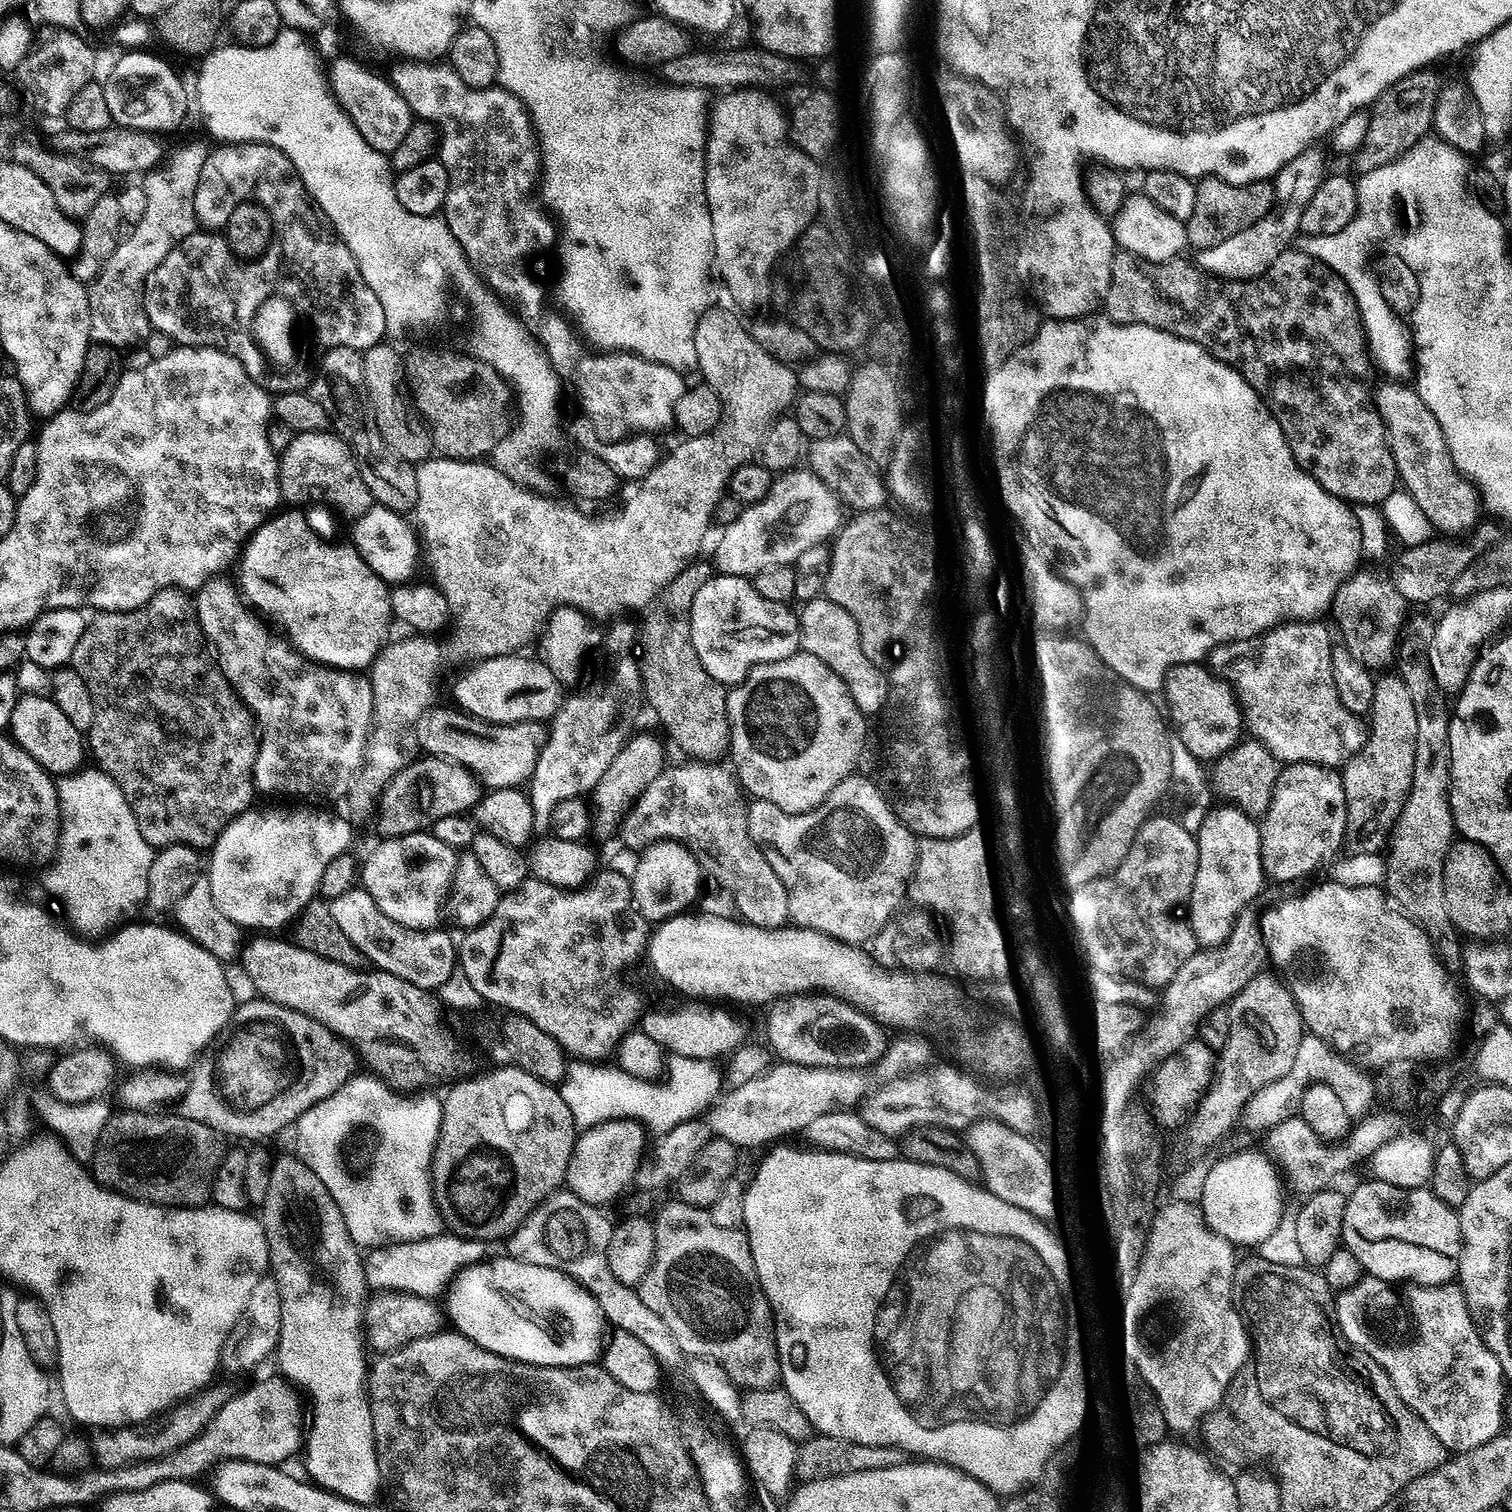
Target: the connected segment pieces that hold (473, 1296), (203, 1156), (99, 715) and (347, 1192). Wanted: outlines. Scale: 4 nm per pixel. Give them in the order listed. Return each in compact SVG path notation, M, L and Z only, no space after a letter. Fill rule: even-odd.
M511 1256L498 1258L497 1260L483 1260L480 1263L461 1268L448 1285L446 1289L447 1296L448 1312L446 1308L446 1316L447 1319L448 1316L452 1319L451 1327L455 1331L462 1333L466 1338L470 1338L474 1344L485 1348L488 1352L505 1356L511 1360L520 1360L524 1364L537 1364L538 1366L550 1366L551 1368L573 1368L574 1366L582 1366L583 1364L594 1364L597 1363L598 1357L601 1355L602 1344L596 1341L600 1336L600 1332L588 1321L588 1304L590 1308L590 1298L576 1281L571 1280L564 1272L559 1272L546 1266L534 1266L530 1262L513 1260Z
M125 1111L112 1114L98 1138L90 1171L103 1188L121 1192L132 1200L147 1200L163 1208L202 1208L212 1195L212 1179L222 1159L222 1136L202 1122L190 1121L179 1114L155 1116L155 1111Z
M160 588L140 608L129 612L96 612L84 625L84 633L74 646L70 666L82 678L88 696L92 699L92 721L86 733L86 748L94 759L95 767L115 782L122 792L134 818L142 838L153 848L159 850L169 848L172 844L185 844L187 848L208 850L218 834L226 825L253 807L254 787L252 768L257 753L258 729L254 717L247 706L232 691L226 678L216 667L213 657L206 651L206 643L200 626L196 623L193 605L183 591L178 588Z
M359 1076L349 1079L295 1120L295 1155L322 1182L336 1203L346 1230L353 1234L359 1233L359 1228L364 1231L364 1236L355 1237L357 1248L371 1250L437 1235L442 1228L439 1213L433 1214L432 1218L424 1218L426 1202L414 1208L412 1202L406 1202L406 1194L410 1194L410 1190L416 1192L416 1202L418 1198L429 1195L426 1186L414 1178L428 1174L436 1134L440 1131L441 1097L412 1096L416 1094L408 1094L406 1098L395 1096L383 1079L371 1080L368 1076ZM360 1122L374 1128L378 1134L384 1134L384 1146L376 1148L378 1154L370 1154L370 1158L378 1156L378 1166L372 1168L368 1182L366 1176L364 1182L360 1178L352 1178L342 1162L342 1144L348 1144L348 1134ZM356 1212L360 1215L361 1224L356 1221Z

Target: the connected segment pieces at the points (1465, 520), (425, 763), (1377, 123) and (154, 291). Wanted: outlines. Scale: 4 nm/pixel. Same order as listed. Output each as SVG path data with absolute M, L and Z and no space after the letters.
M1386 382L1381 389L1376 392L1376 405L1383 418L1385 427L1388 430L1389 443L1392 445L1392 453L1396 462L1396 475L1402 488L1409 492L1418 502L1422 511L1435 526L1435 531L1440 534L1456 534L1452 532L1464 532L1467 528L1472 528L1476 524L1476 519L1480 516L1480 506L1482 507L1482 496L1476 484L1461 475L1456 468L1456 463L1450 450L1447 448L1444 438L1444 431L1434 418L1434 414L1422 402L1419 391L1415 387L1404 382Z
M424 754L420 758L413 764L405 763L397 772L393 772L379 789L374 809L376 828L381 832L381 837L409 836L411 832L431 829L438 818L463 813L467 804L468 807L475 805L482 795L482 784L471 770L438 756Z
M1427 68L1405 76L1392 88L1386 89L1373 104L1366 138L1352 156L1357 175L1361 176L1388 165L1431 131L1440 89L1440 82L1437 82L1431 72L1432 70Z
M203 230L194 231L182 238L182 242L175 244L170 254L166 254L166 258L162 258L162 262L158 262L154 270L150 270L150 274L144 280L142 307L146 310L149 325L169 341L190 348L222 348L244 365L248 376L258 378L264 366L266 367L266 359L256 344L249 342L247 330L256 308L273 295L271 290L260 288L260 296L256 296L254 300L244 300L244 308L238 306L230 312L222 312L220 316L218 312L216 316L212 316L212 312L202 310L200 292L194 292L194 288L202 282L210 284L210 292L214 286L216 290L222 288L228 296L228 284L230 288L232 284L236 284L237 263L234 262L230 266L232 280L228 282L228 244L225 243L223 235L216 233L215 236L214 233Z

